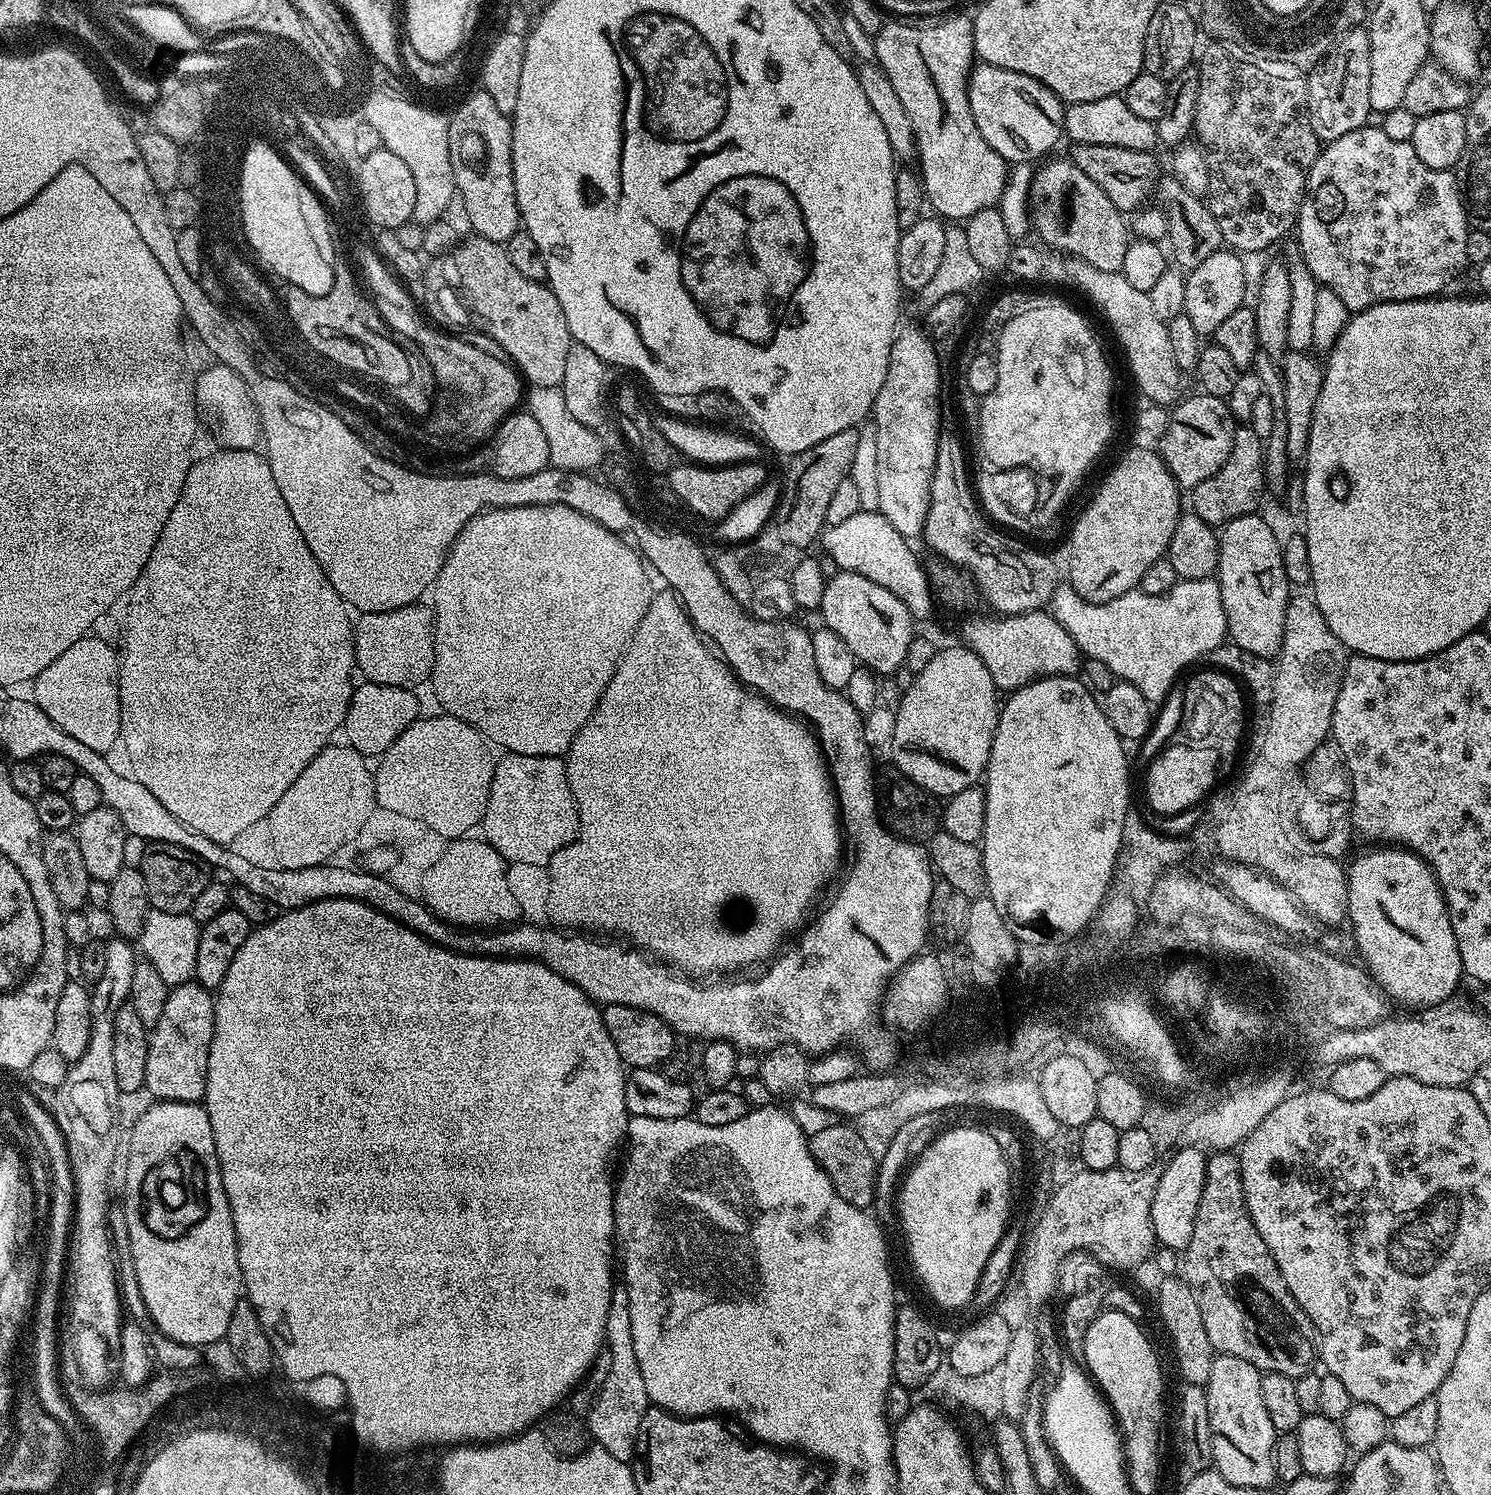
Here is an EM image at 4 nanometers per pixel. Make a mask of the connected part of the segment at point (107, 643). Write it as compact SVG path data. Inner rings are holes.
M156 545L149 548L148 555L144 556L144 562L140 565L140 571L132 577L130 584L125 585L125 588L113 597L112 603L92 620L91 630L81 632L73 646L50 666L46 666L30 686L33 703L66 734L95 752L109 753L109 749L115 742L117 745L121 737L119 664L127 656L127 649L125 628L123 623L118 622L118 607L127 601L130 594L134 594L136 584L147 571L146 566L151 564L155 552Z

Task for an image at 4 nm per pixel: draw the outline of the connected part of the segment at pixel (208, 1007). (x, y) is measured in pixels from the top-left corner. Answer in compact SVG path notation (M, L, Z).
M189 982L187 984L177 984L169 991L166 998L166 1006L162 1010L162 1018L158 1018L155 1028L151 1029L148 1038L148 1053L146 1054L146 1082L145 1090L149 1092L153 1101L157 1100L173 1100L174 1102L190 1102L191 1104L199 1104L203 1101L206 1094L206 1066L210 1062L210 1042L214 1038L214 1010L216 1009L216 1001L213 993L209 989L204 988L201 984Z

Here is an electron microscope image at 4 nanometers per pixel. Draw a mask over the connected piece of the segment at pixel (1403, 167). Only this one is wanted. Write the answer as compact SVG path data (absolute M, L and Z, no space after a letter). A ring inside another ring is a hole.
M1365 126L1358 130L1350 130L1350 134L1342 134L1342 138L1329 140L1320 149L1320 157L1308 175L1308 185L1304 191L1304 200L1300 203L1300 218L1296 222L1294 236L1300 239L1299 259L1310 270L1317 285L1329 288L1348 307L1349 313L1355 314L1375 304L1385 304L1391 300L1423 300L1443 293L1444 288L1463 268L1469 267L1466 258L1466 238L1470 231L1468 212L1464 209L1464 201L1459 183L1451 171L1434 170L1414 154L1411 142L1394 142L1384 132L1383 127Z

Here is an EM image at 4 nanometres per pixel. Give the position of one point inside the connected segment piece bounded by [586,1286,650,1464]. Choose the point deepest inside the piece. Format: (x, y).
(613, 1421)

